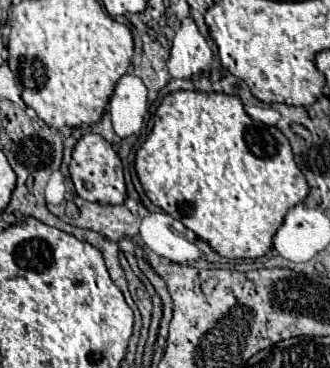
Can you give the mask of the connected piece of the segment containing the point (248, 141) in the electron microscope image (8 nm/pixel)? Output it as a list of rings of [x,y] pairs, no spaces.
[[[175,91],[175,93],[169,93],[161,101],[161,105],[157,107],[157,111],[155,111],[155,125],[153,125],[149,137],[145,139],[145,143],[139,147],[139,151],[135,155],[135,171],[137,171],[137,177],[141,181],[141,187],[143,187],[145,195],[151,199],[153,205],[163,209],[173,219],[179,219],[199,239],[207,241],[209,247],[215,253],[219,253],[219,255],[223,255],[227,259],[255,259],[255,257],[267,255],[267,251],[273,245],[273,237],[275,237],[279,225],[283,223],[285,213],[291,207],[295,207],[297,203],[305,201],[305,197],[309,193],[309,185],[307,185],[303,173],[299,171],[299,167],[295,165],[295,159],[293,159],[291,145],[289,145],[287,137],[277,127],[269,127],[269,125],[263,125],[259,121],[253,121],[245,113],[241,99],[235,97],[235,95],[227,95],[227,93],[203,93],[203,91]]]

